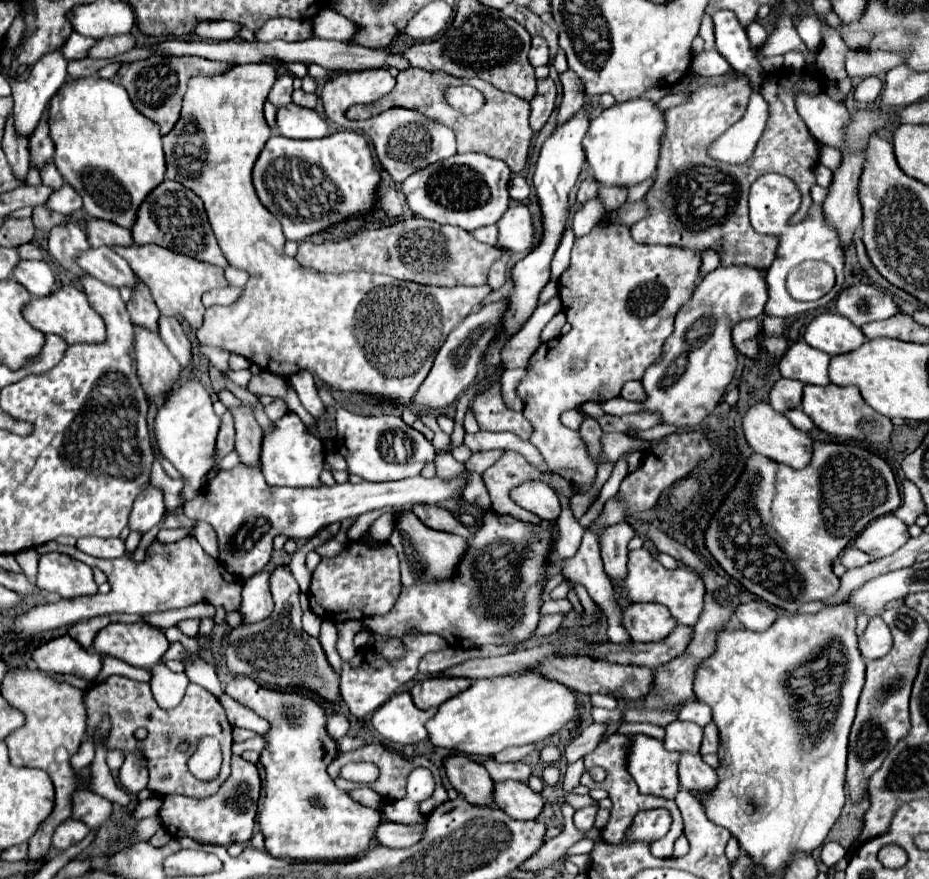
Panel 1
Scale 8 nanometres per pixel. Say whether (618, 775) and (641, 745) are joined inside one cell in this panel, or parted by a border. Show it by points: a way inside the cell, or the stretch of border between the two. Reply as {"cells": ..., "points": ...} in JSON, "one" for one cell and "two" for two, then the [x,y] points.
{"cells":"two","points":[[633,735],[631,746],[629,747],[628,770],[631,777],[635,780],[638,790],[645,795],[675,800]]}

